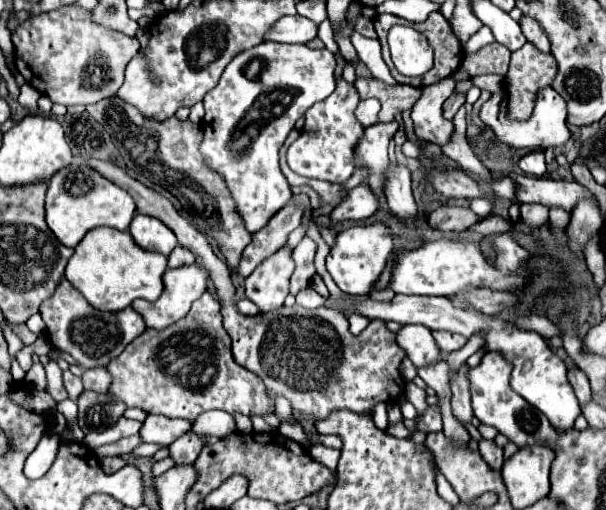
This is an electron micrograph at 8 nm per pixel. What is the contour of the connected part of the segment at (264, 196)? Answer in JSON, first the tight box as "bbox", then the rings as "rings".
{"bbox":[201,41,335,233],"rings":[[[267,41],[233,57],[233,61],[225,67],[219,85],[205,95],[201,155],[205,165],[223,177],[237,205],[237,213],[249,233],[257,233],[259,229],[263,229],[269,219],[289,203],[293,193],[279,169],[279,149],[285,143],[289,131],[295,127],[297,119],[313,103],[323,101],[335,91],[335,65],[335,57],[329,49],[313,51],[307,45],[285,45]]]}

